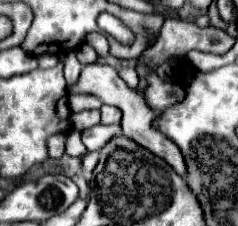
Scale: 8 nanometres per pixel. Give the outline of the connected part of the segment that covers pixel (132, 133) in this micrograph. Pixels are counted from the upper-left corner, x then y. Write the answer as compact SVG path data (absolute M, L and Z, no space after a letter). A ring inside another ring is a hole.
M92 62L82 66L82 72L78 76L78 82L74 86L70 86L70 94L94 94L98 96L104 104L116 106L122 110L124 118L122 118L122 128L124 128L124 136L130 138L132 142L136 142L138 146L150 150L152 154L160 156L162 160L166 160L180 176L184 176L184 158L180 156L180 148L176 148L176 144L170 144L170 140L166 140L166 136L158 136L156 128L152 128L152 120L156 118L156 112L152 108L148 108L144 104L144 98L140 92L132 90L126 86L126 82L118 76L118 70L110 64L100 64L100 62Z

